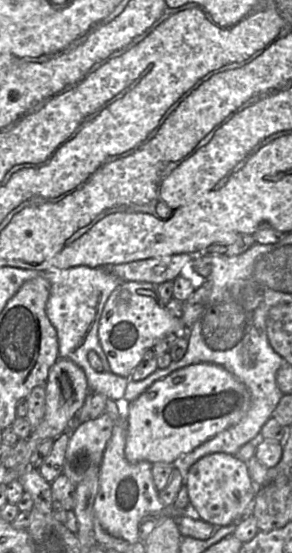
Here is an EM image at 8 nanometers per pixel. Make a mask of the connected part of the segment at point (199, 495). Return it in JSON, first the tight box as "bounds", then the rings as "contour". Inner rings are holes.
{"bounds":[185,453,257,527],"contour":[[[214,453],[200,458],[185,476],[190,507],[197,517],[214,527],[238,523],[245,516],[252,516],[257,486],[252,481],[247,463],[234,455]]]}

